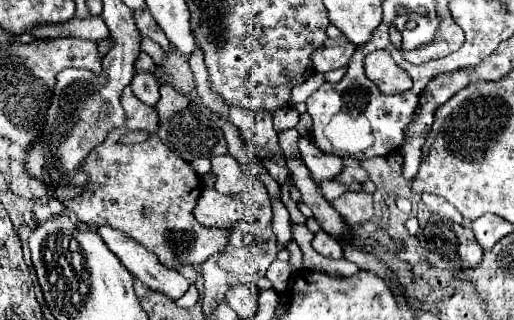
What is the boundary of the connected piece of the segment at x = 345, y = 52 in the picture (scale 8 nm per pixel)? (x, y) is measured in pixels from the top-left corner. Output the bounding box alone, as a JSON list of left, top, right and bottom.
[310,35,356,73]

